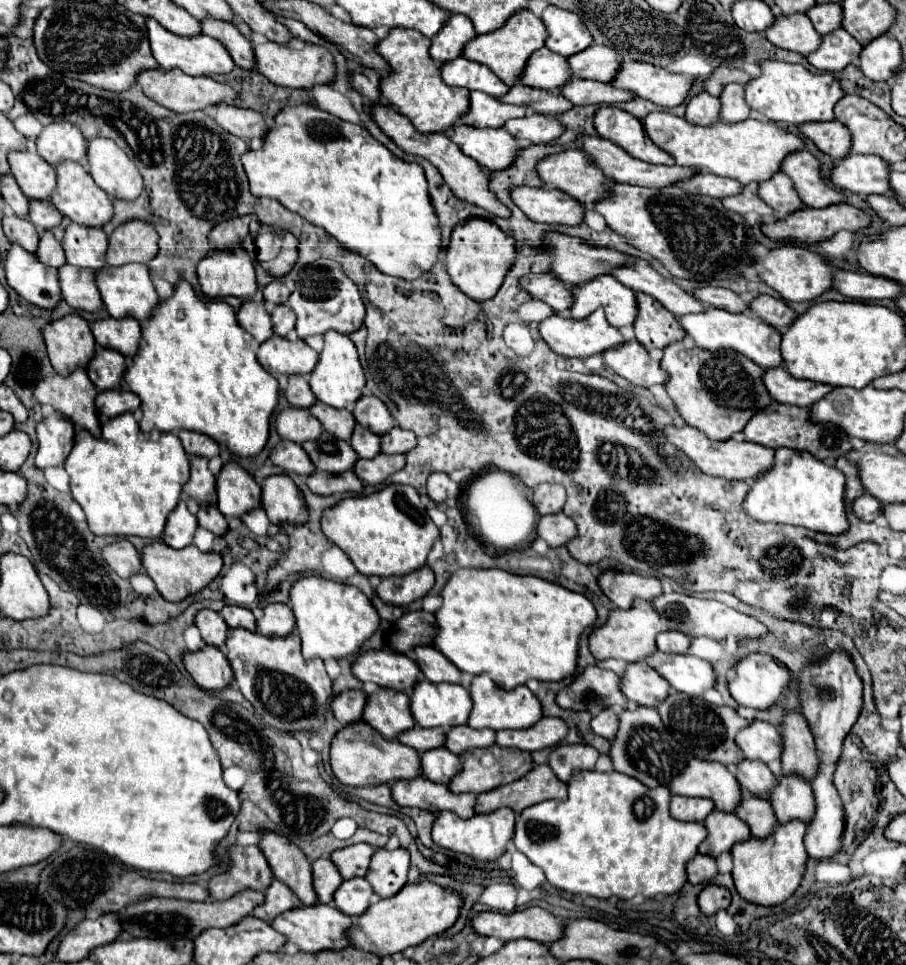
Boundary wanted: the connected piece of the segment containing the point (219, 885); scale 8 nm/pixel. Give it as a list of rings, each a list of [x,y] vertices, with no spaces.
[[[230,846],[228,872],[220,872],[208,880],[208,900],[226,900],[242,888],[266,890],[272,882],[272,870],[258,846]]]

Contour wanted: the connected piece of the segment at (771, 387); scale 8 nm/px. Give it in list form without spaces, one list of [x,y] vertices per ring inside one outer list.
[[[784,366],[766,368],[762,374],[762,382],[764,382],[766,390],[770,392],[772,400],[782,402],[782,404],[802,406],[802,408],[812,406],[816,400],[820,400],[822,396],[826,396],[832,390],[832,386],[828,386],[828,384],[792,378],[784,370]]]

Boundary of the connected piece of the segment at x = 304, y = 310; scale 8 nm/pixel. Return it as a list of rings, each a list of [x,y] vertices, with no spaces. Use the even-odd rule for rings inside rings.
[[[316,260],[314,264],[306,266],[300,272],[300,278],[296,282],[296,288],[288,300],[292,310],[296,312],[296,332],[300,340],[306,340],[308,336],[324,334],[328,330],[336,330],[342,334],[356,332],[364,322],[364,302],[358,294],[356,284],[342,272],[342,266],[334,260]]]

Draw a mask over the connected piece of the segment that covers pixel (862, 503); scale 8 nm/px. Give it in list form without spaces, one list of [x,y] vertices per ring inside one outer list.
[[[862,494],[852,502],[852,512],[866,522],[872,522],[878,514],[880,514],[880,502],[870,496],[870,494]]]

